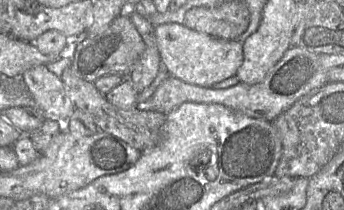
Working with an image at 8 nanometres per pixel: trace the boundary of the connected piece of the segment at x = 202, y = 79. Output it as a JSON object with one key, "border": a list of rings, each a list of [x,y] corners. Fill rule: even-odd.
{"border":[[[168,23],[156,26],[155,38],[160,59],[169,75],[196,86],[211,88],[212,85],[236,75],[243,62],[243,43],[213,38],[183,24]]]}

